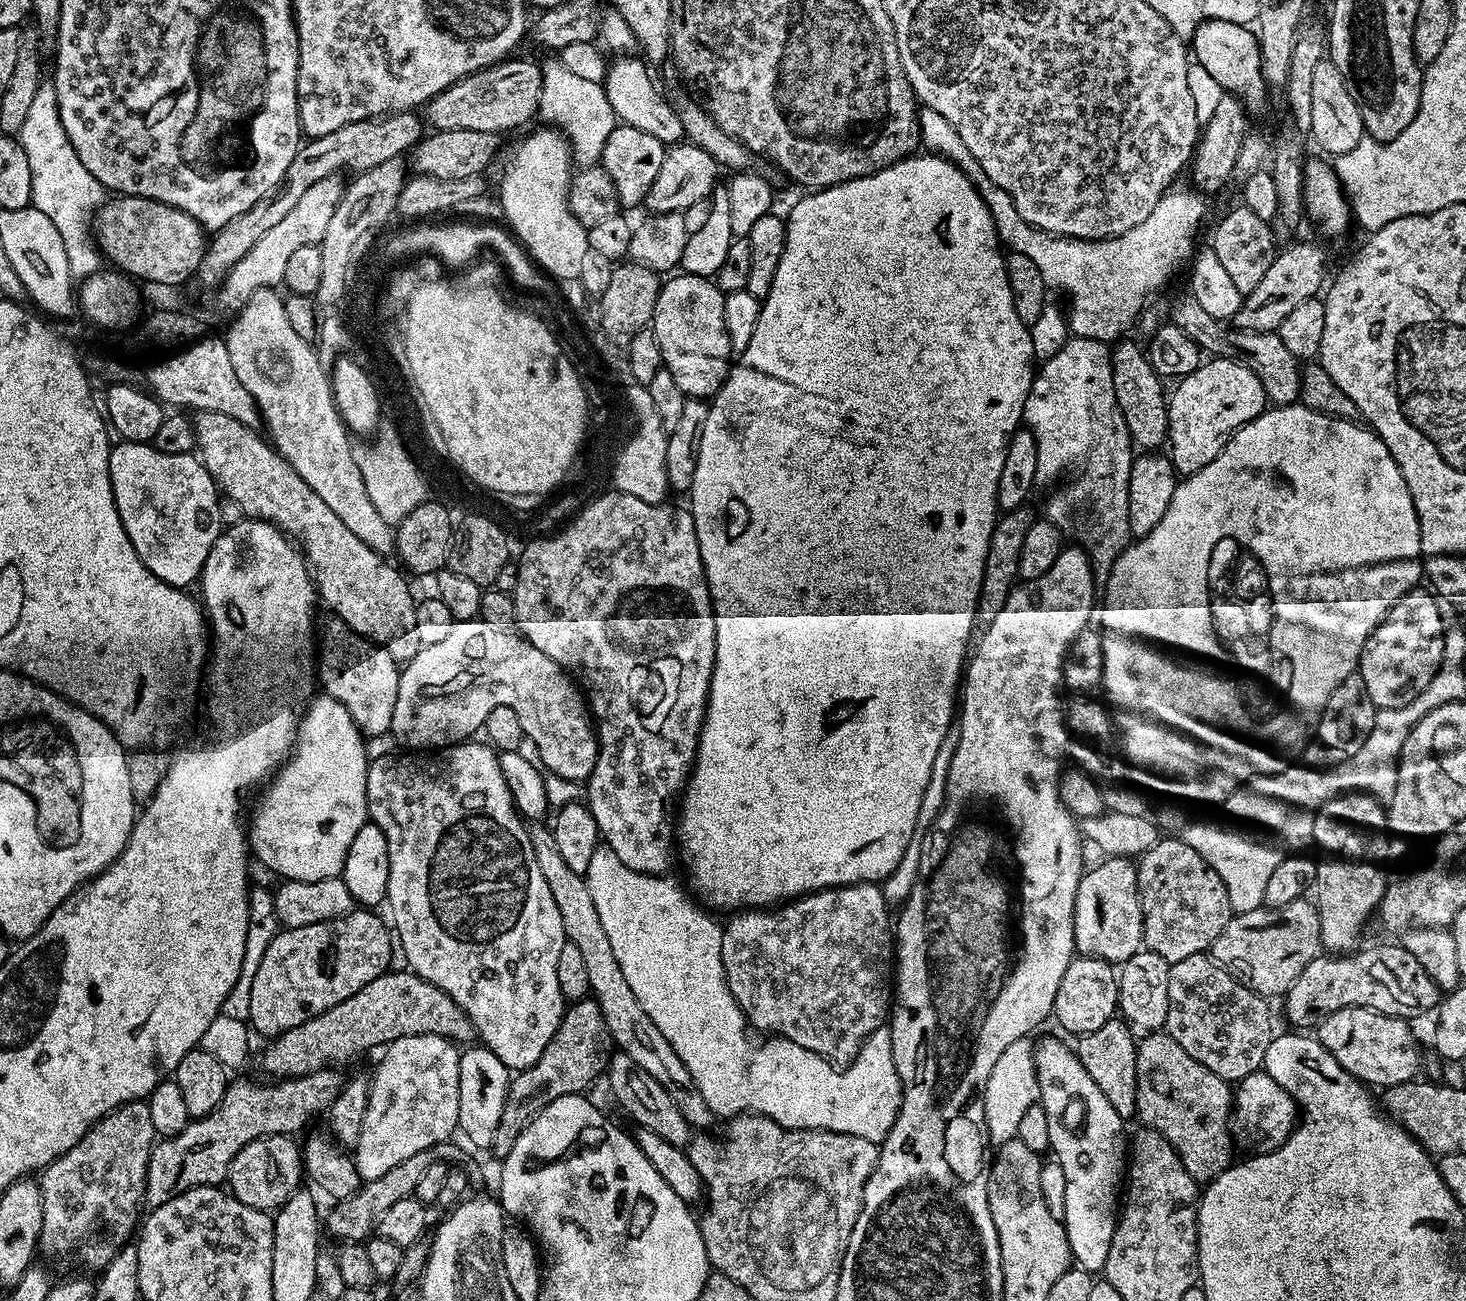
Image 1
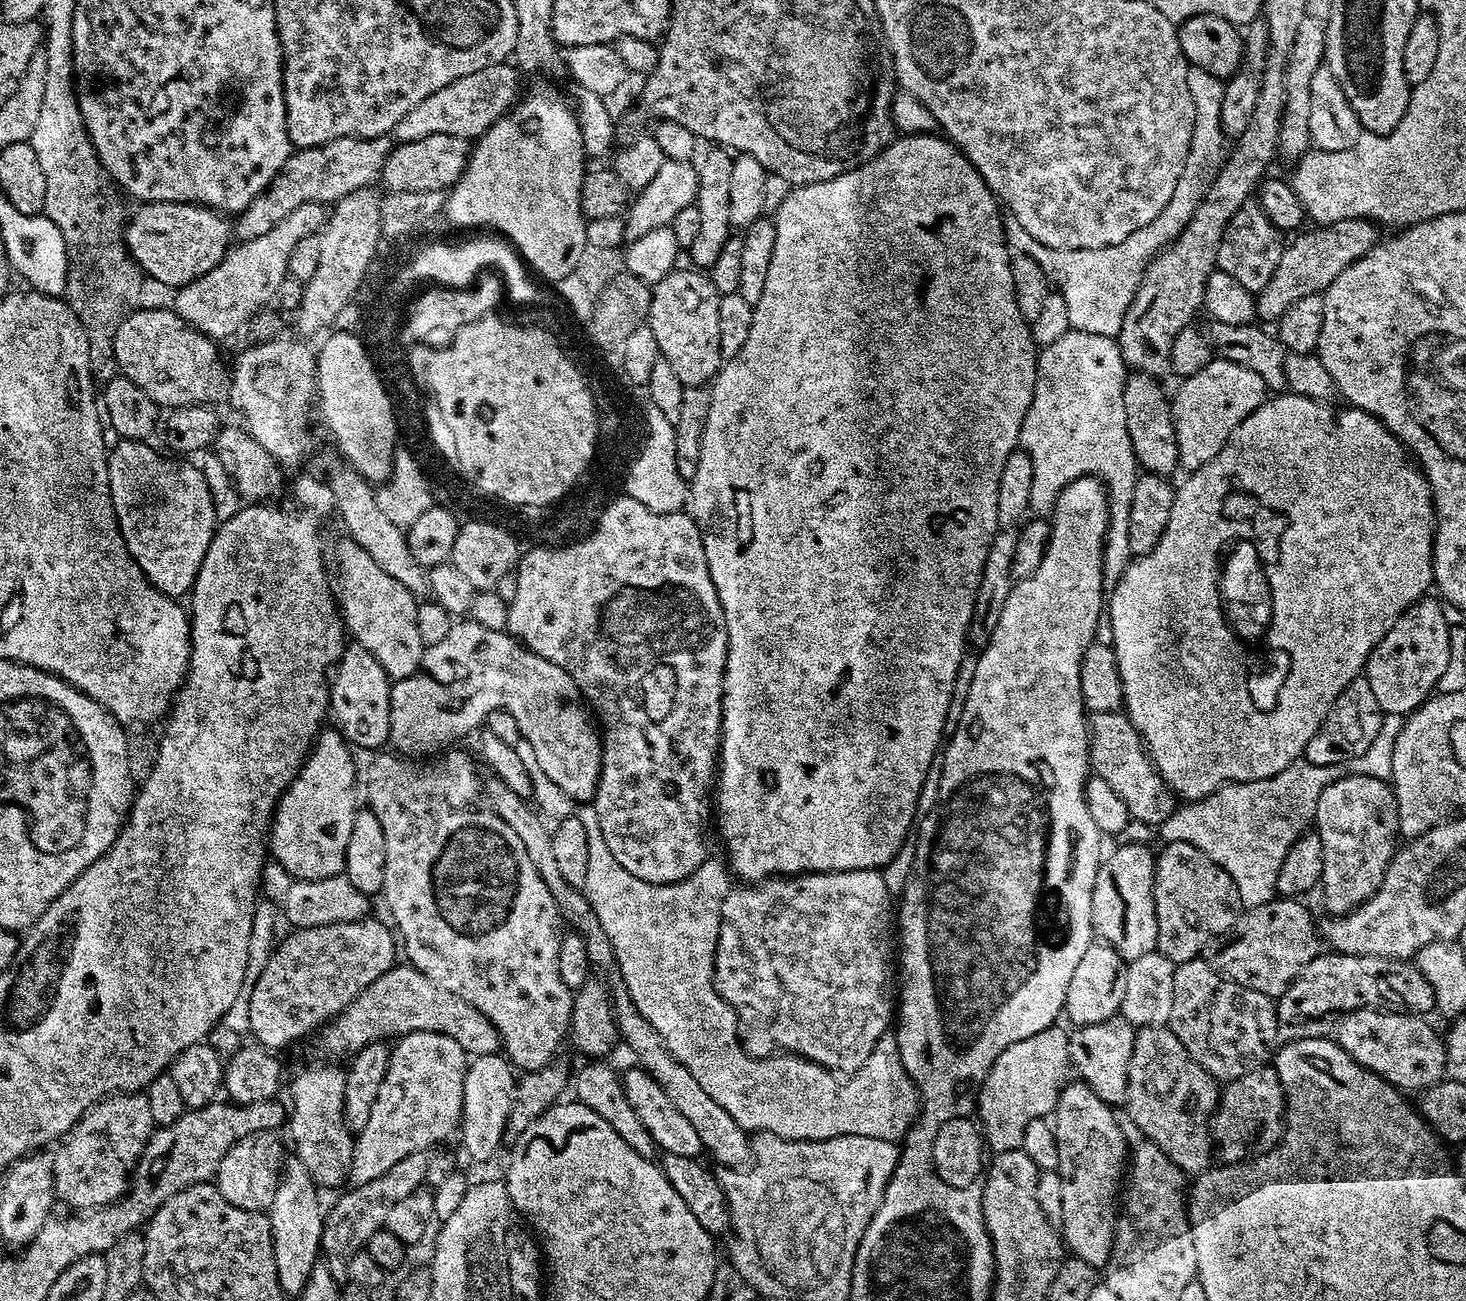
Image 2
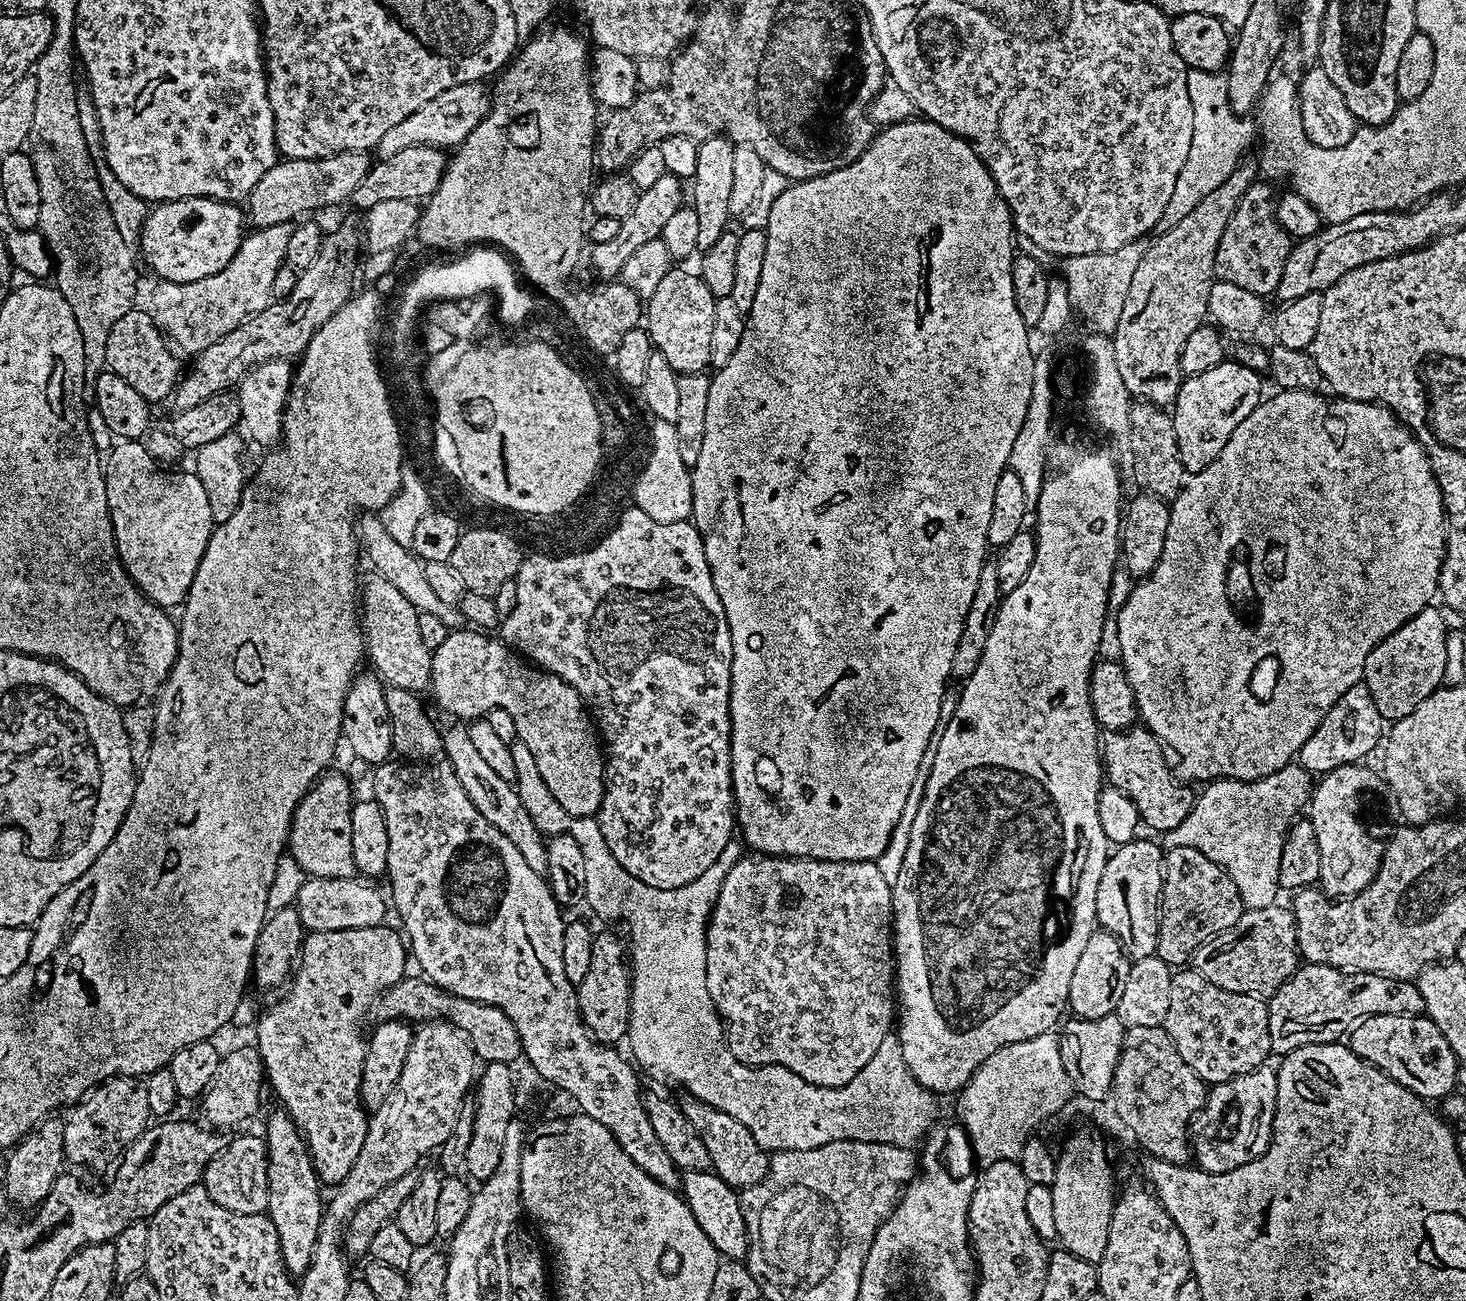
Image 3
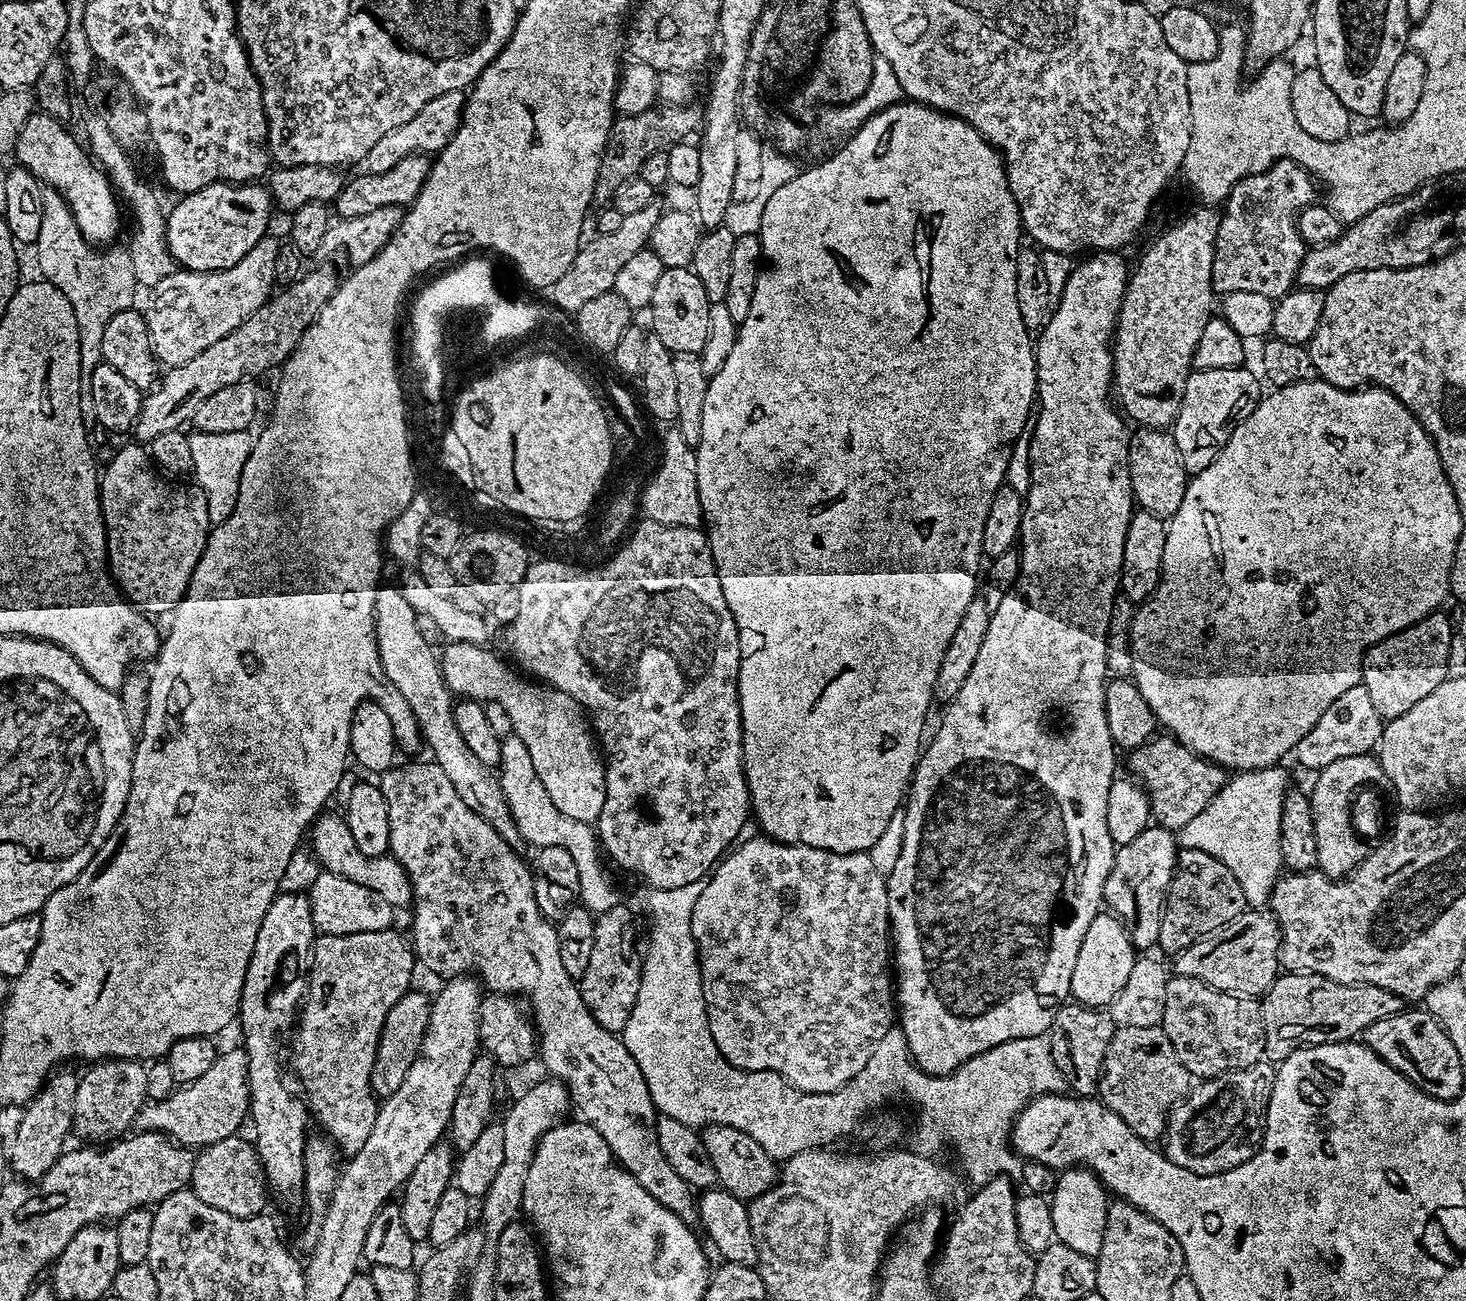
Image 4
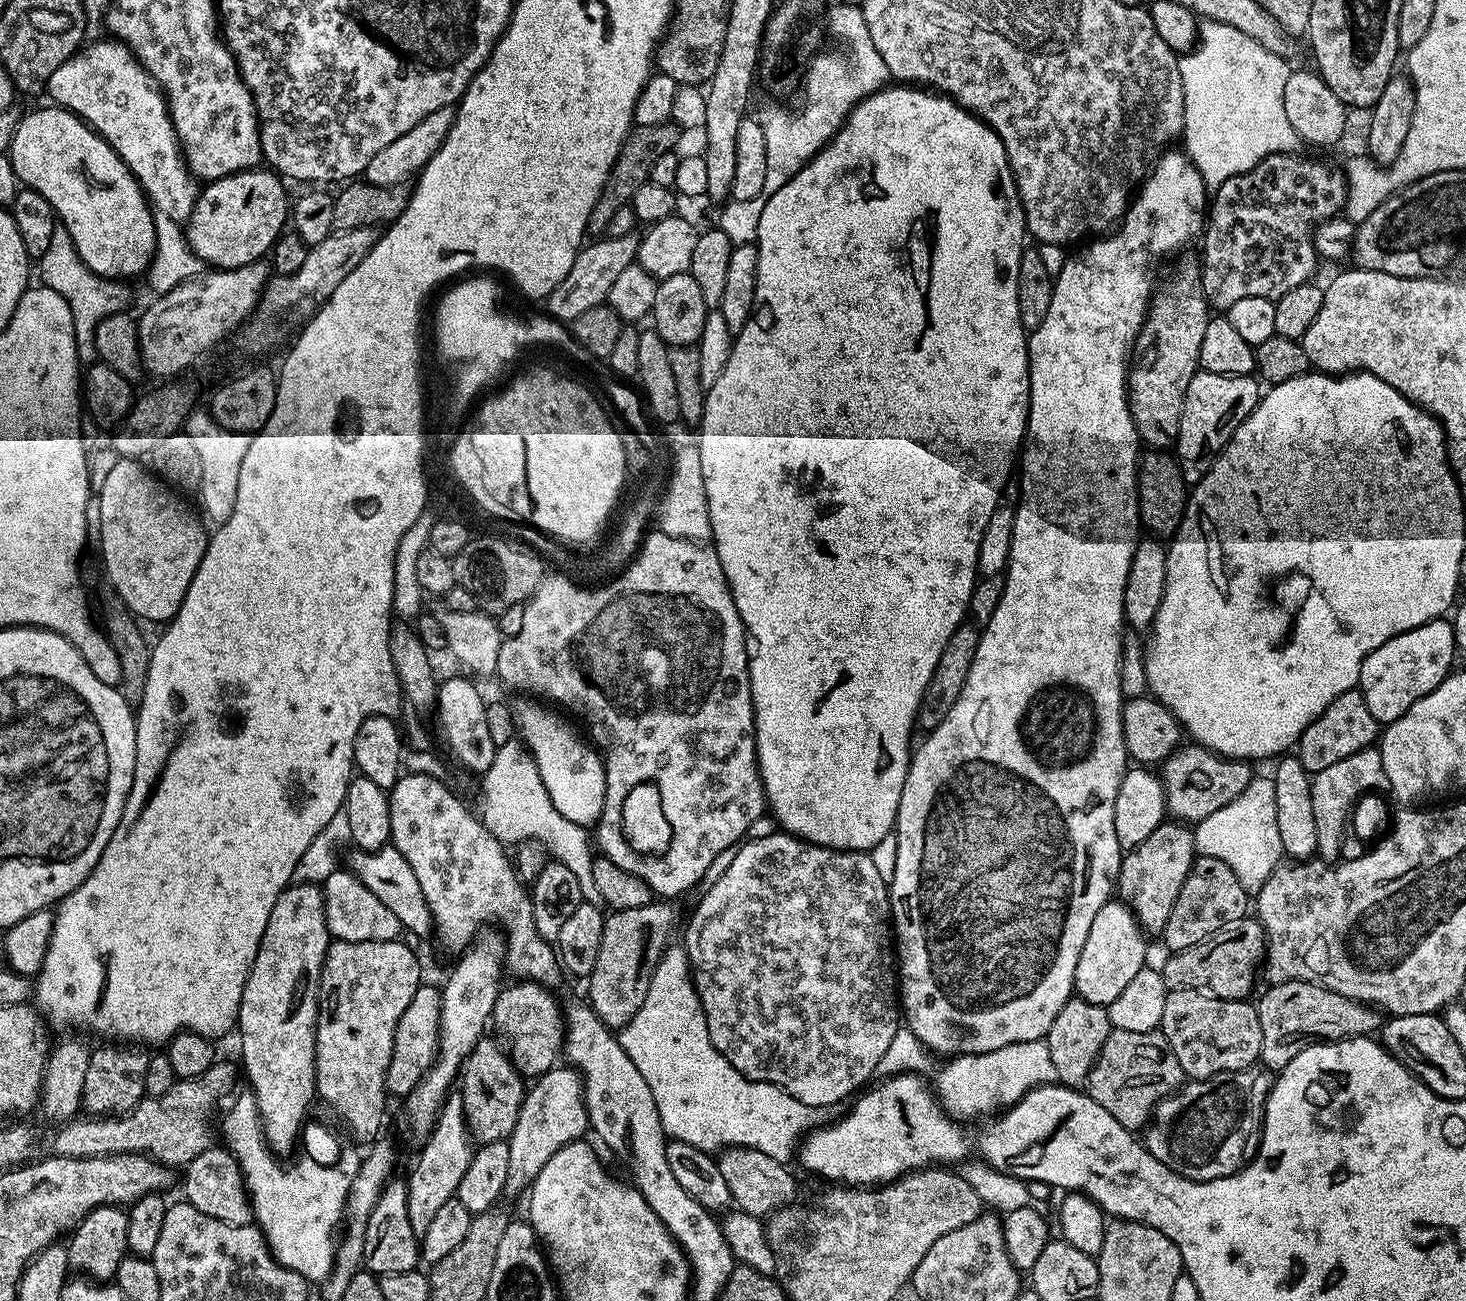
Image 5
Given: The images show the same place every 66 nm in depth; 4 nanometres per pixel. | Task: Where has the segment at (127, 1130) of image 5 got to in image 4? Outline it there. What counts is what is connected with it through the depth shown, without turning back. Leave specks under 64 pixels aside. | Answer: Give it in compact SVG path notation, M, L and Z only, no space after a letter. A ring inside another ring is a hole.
M236 1050L236 1052L224 1052L221 1051L219 1055L216 1057L216 1061L214 1062L214 1066L210 1066L210 1070L206 1070L206 1074L202 1074L202 1078L194 1081L193 1084L181 1087L179 1090L176 1090L172 1097L165 1101L162 1104L162 1110L164 1113L161 1114L160 1117L157 1118L155 1127L159 1129L161 1133L167 1134L171 1139L175 1140L175 1142L183 1145L184 1147L191 1147L193 1149L198 1150L200 1146L201 1148L209 1148L213 1146L213 1144L217 1144L220 1141L233 1139L239 1130L240 1127L245 1127L246 1121L250 1116L250 1103L248 1098L248 1056L243 1050Z

